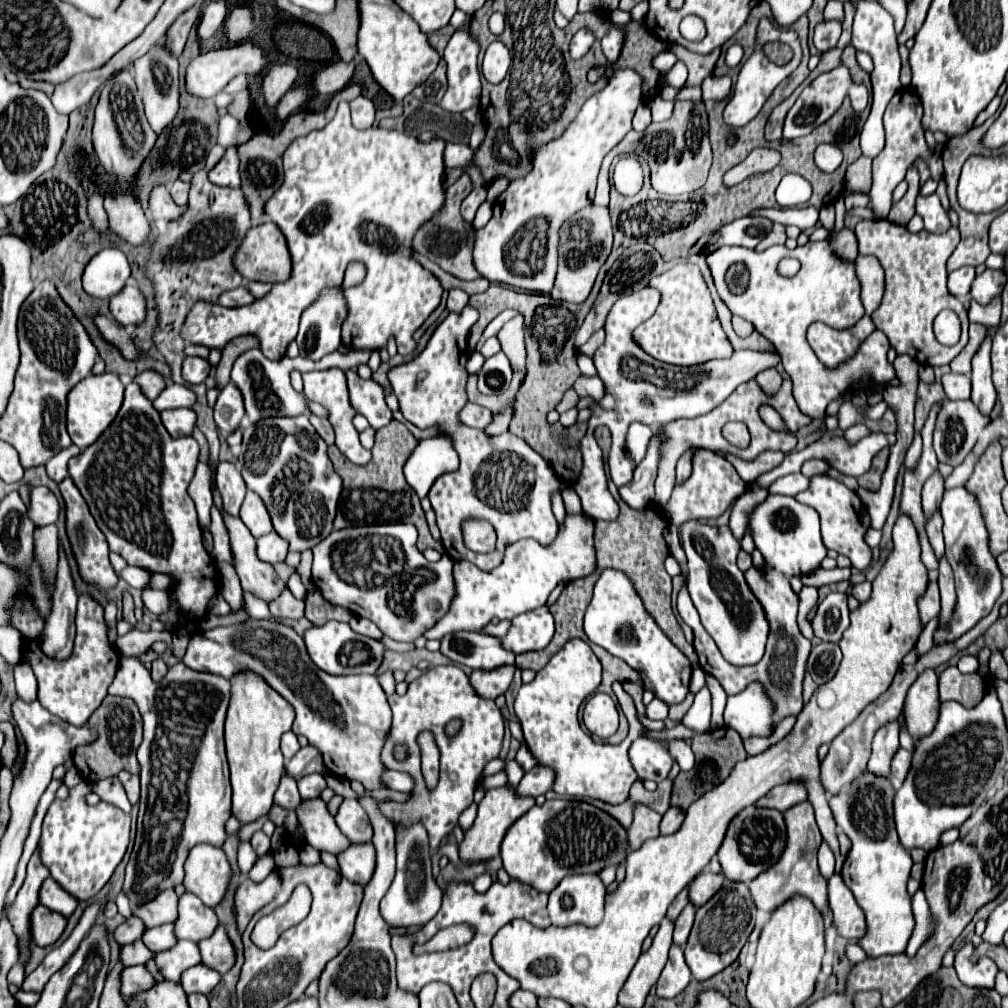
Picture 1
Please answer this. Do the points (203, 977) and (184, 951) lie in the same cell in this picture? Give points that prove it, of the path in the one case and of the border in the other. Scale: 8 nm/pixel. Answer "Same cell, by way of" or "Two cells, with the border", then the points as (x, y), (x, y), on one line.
Two cells, with the border (180, 983), (182, 974), (186, 970), (189, 970), (192, 966), (197, 966), (199, 963), (201, 963)

